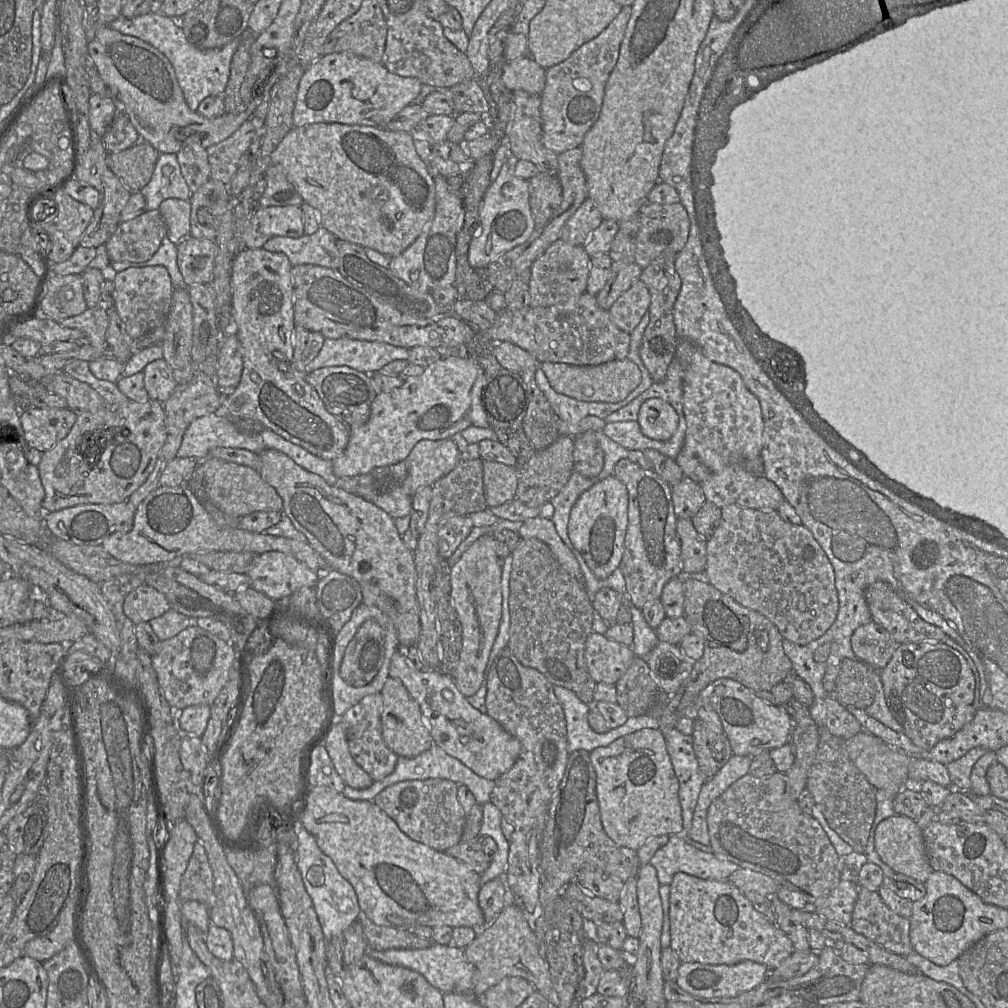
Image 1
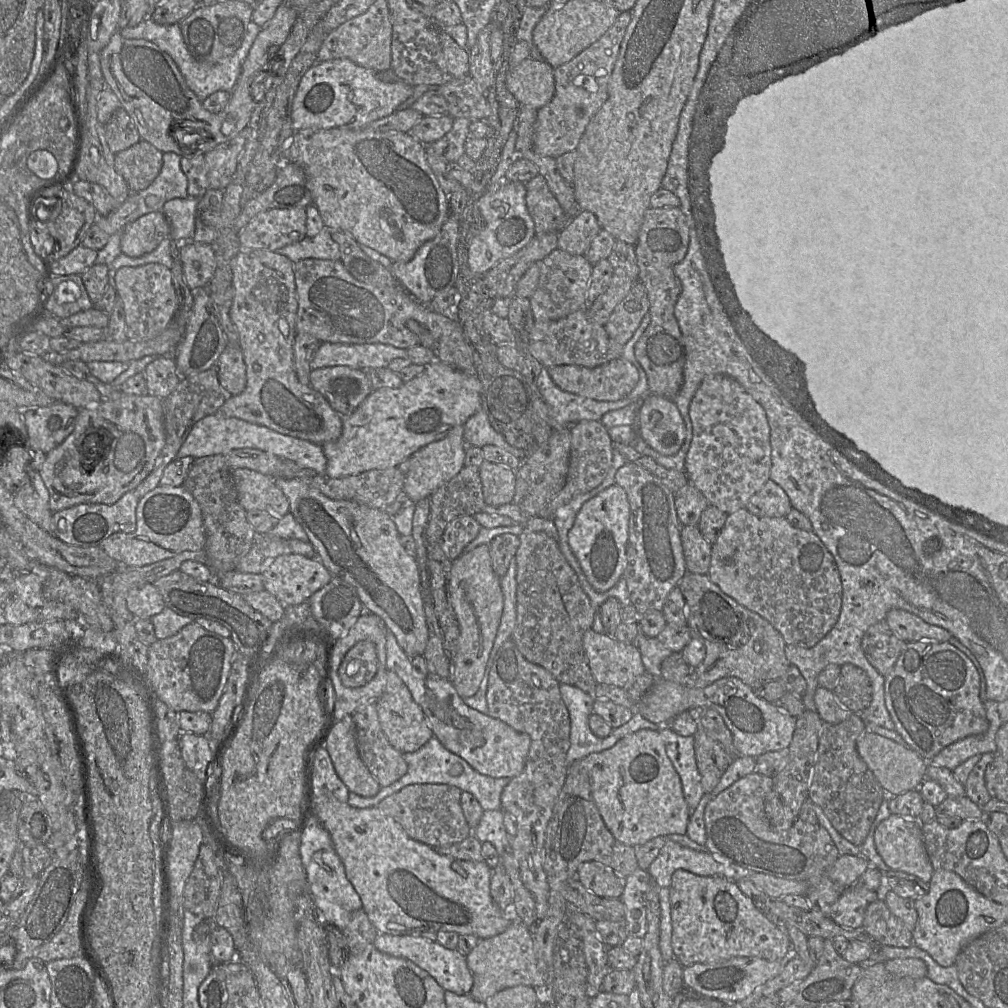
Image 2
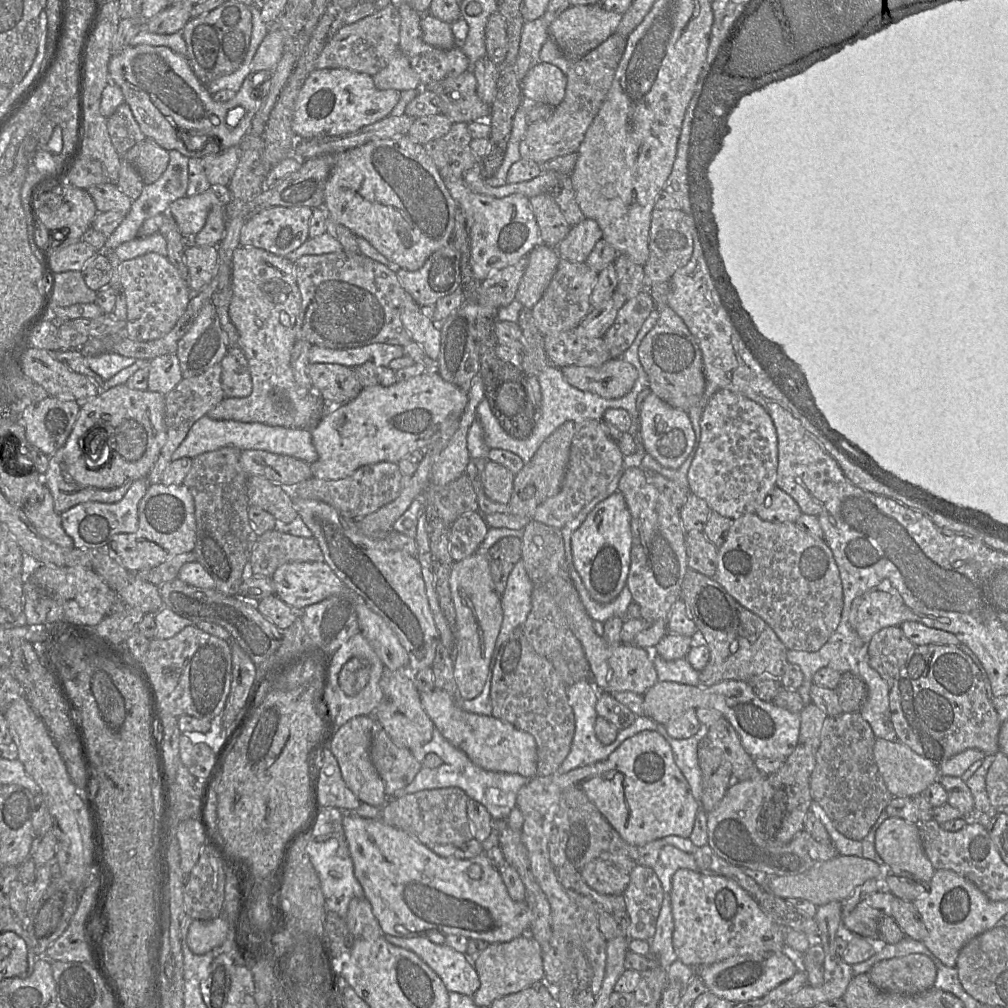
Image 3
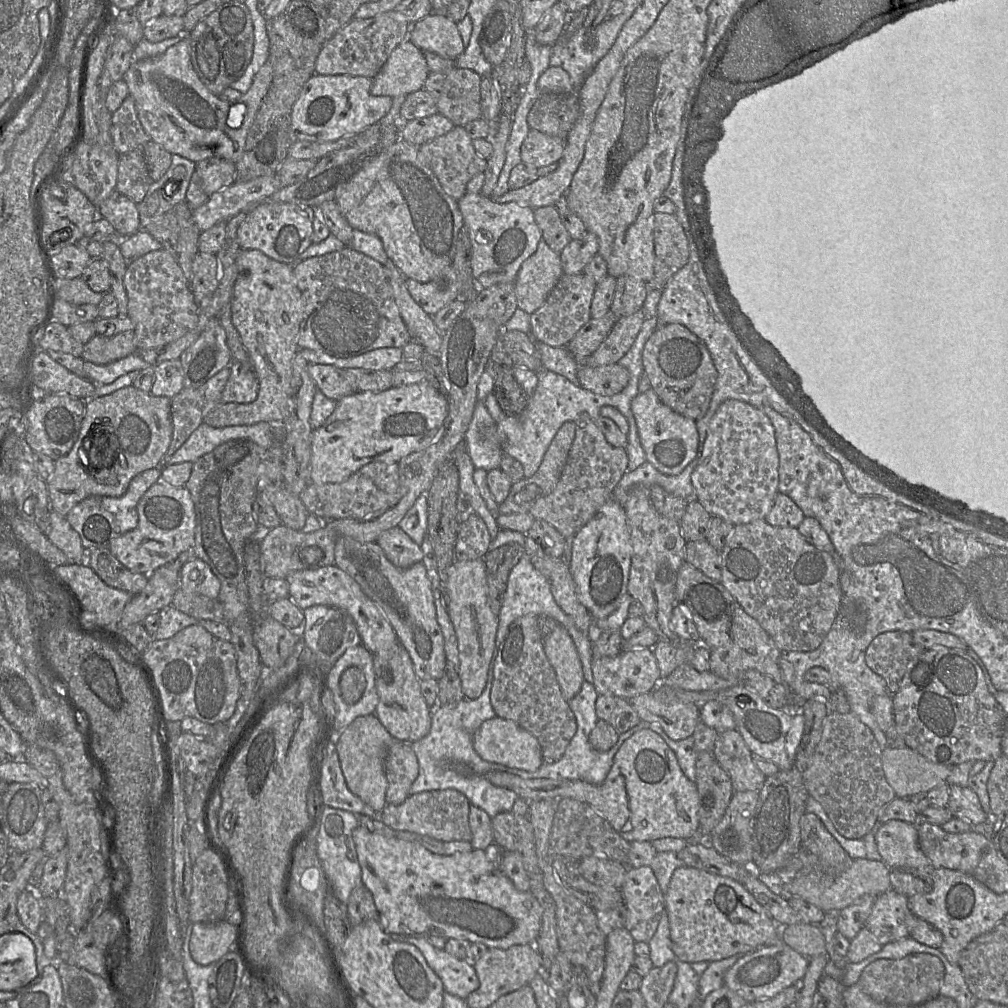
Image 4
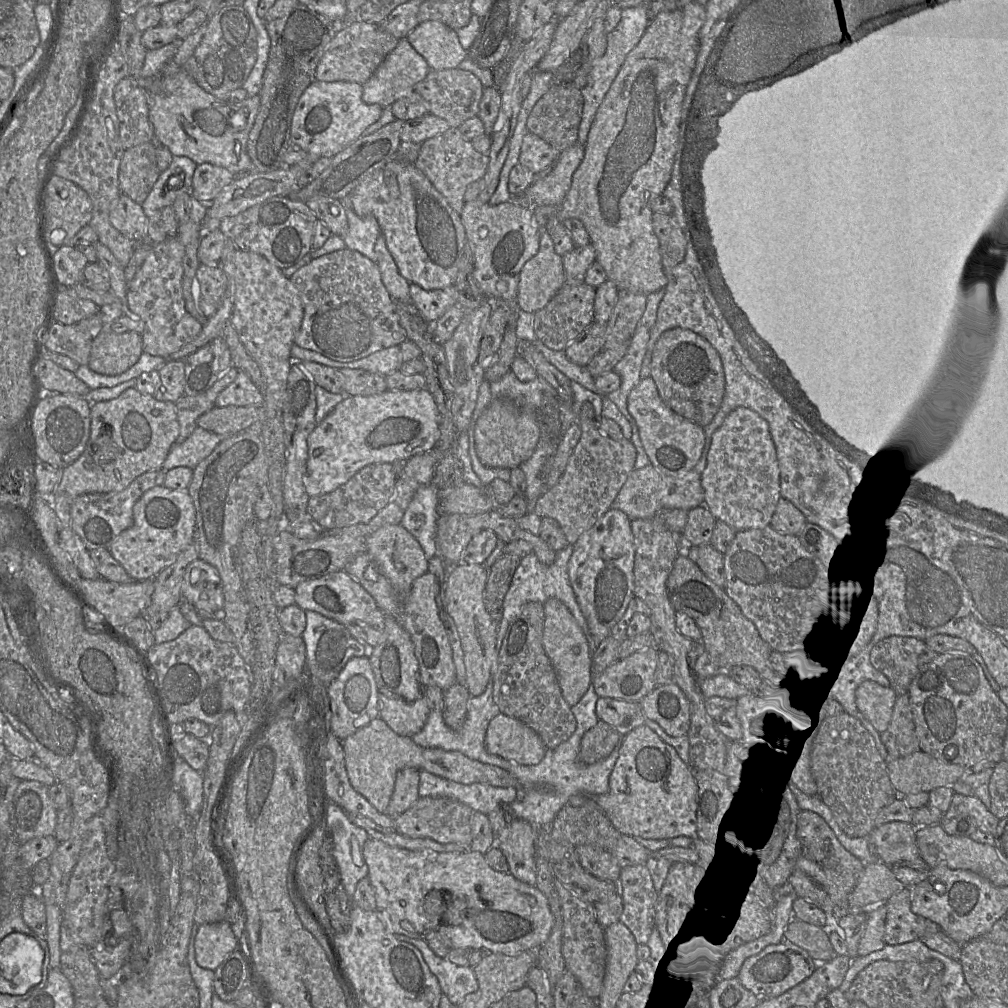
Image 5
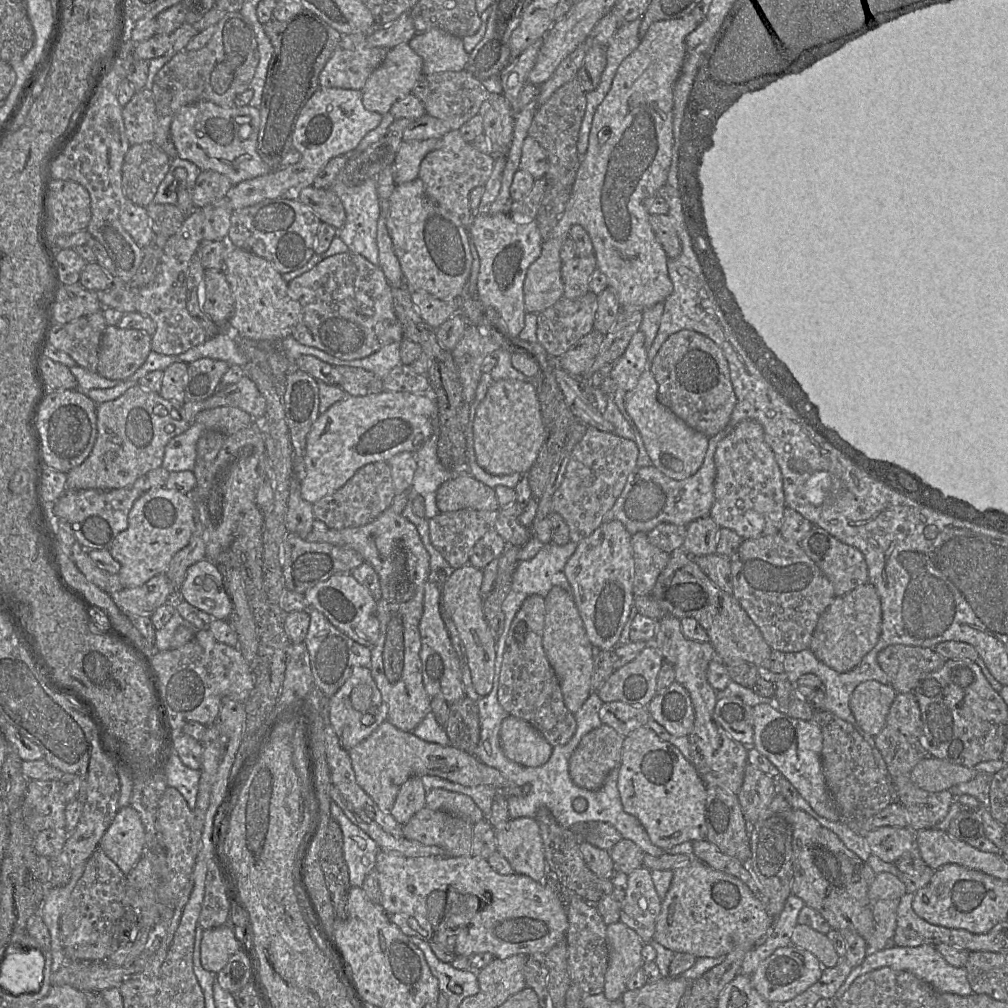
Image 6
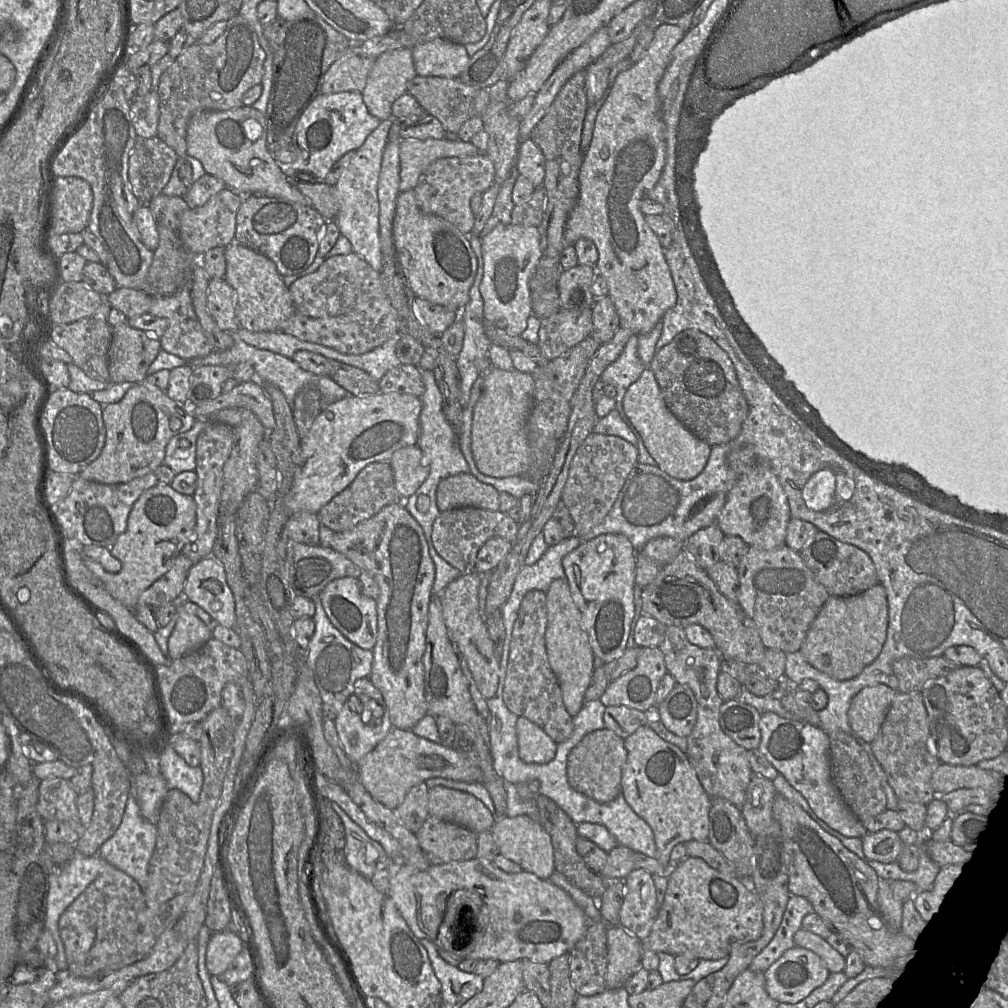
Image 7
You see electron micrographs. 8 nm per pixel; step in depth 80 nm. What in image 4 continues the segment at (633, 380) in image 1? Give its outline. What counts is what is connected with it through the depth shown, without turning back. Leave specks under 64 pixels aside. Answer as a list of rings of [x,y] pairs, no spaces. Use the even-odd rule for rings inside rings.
[[[619,363],[603,366],[579,365],[577,378],[582,388],[596,394],[612,396],[627,386],[630,374]]]

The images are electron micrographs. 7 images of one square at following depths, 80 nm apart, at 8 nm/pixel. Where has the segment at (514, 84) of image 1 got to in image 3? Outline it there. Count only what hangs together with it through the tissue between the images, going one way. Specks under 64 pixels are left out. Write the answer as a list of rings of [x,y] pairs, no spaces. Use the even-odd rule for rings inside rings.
[[[540,62],[528,70],[520,84],[527,102],[557,106],[565,96],[567,78],[555,65]]]

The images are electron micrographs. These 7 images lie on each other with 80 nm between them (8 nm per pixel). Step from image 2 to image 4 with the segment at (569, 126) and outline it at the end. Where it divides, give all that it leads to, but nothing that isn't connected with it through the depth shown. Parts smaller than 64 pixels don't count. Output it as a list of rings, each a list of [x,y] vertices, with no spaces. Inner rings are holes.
[[[530,129],[521,144],[521,161],[539,169],[558,162],[562,157],[564,147],[564,138]]]

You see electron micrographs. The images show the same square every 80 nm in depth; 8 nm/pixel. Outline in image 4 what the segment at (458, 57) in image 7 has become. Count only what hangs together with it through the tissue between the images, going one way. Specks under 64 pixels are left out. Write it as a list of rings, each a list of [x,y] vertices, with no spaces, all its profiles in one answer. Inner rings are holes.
[[[428,14],[410,26],[408,39],[423,52],[457,59],[465,47],[457,23],[443,15]]]

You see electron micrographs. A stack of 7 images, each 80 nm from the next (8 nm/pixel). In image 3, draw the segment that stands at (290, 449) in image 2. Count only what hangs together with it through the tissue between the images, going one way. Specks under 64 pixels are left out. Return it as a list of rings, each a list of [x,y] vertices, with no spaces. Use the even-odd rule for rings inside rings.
[[[207,415],[197,420],[190,428],[186,438],[173,452],[171,461],[188,457],[195,458],[206,452],[223,447],[235,447],[242,450],[263,450],[273,454],[291,456],[300,459],[309,465],[318,460],[318,453],[314,447],[309,428],[285,428],[269,426],[263,423],[244,423],[233,420],[214,420]]]

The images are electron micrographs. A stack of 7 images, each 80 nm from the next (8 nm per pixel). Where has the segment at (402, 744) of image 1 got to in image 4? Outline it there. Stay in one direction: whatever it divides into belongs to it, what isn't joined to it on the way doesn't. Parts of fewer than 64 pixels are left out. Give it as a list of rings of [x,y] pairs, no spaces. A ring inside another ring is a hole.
[[[399,645],[392,656],[374,655],[375,685],[379,703],[375,715],[397,741],[412,744],[425,737],[432,723],[432,709],[427,705],[420,689],[412,659],[408,651]]]

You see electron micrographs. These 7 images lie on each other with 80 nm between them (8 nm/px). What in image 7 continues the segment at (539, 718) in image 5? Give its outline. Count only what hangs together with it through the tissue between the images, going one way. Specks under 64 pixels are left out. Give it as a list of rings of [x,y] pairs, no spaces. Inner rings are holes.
[[[531,590],[523,597],[513,625],[503,700],[512,713],[538,725],[558,744],[572,735],[573,717],[564,706],[558,679],[548,660],[545,643],[546,627],[546,593]]]

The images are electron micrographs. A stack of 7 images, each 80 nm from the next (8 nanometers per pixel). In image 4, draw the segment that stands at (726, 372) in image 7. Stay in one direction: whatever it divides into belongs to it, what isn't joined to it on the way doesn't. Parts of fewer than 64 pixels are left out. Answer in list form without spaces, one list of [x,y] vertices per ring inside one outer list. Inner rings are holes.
[[[679,323],[659,326],[645,343],[642,359],[652,389],[664,404],[693,420],[706,414],[715,389],[717,370],[706,346],[686,326]]]

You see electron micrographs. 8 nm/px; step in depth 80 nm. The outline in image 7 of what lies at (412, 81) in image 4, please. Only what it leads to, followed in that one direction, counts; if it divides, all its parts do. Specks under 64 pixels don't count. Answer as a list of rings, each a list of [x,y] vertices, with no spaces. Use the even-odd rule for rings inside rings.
[[[411,48],[389,50],[380,55],[362,92],[369,113],[381,121],[395,118],[392,104],[407,93],[408,84],[416,75]]]

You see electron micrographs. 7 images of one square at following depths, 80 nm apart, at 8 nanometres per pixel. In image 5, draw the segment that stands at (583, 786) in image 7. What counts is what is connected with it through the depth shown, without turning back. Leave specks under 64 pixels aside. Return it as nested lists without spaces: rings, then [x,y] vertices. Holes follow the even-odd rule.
[[[599,720],[582,737],[578,761],[590,765],[607,758],[617,746],[621,737],[623,736],[614,727]]]

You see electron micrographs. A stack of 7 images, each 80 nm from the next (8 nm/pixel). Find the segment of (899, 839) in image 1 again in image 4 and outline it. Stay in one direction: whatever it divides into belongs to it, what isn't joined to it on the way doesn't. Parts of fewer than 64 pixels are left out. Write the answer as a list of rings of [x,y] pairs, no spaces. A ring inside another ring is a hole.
[[[889,820],[878,828],[878,832],[876,834],[876,844],[878,852],[882,857],[882,861],[890,869],[917,870],[917,872],[913,873],[917,873],[924,877],[930,876],[933,879],[933,872],[935,868],[920,848],[918,842],[918,824],[911,824],[901,820]]]

